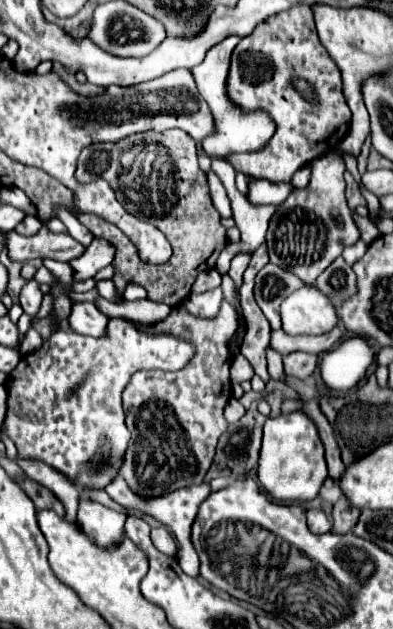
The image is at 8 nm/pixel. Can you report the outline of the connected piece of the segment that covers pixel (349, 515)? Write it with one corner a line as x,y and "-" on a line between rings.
340,497
332,511
332,533
350,533
358,523
358,517
360,517
360,511
352,509
346,503
346,497

